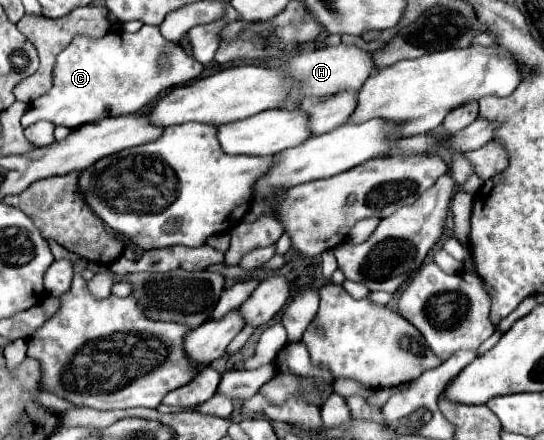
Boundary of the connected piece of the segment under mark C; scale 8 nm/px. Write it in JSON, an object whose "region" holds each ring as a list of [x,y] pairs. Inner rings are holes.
{"region":[[[143,25],[137,33],[111,31],[103,39],[75,37],[57,57],[51,91],[29,105],[21,117],[21,125],[29,127],[37,121],[49,121],[75,129],[103,117],[137,113],[153,103],[165,89],[189,83],[199,77],[201,71],[203,65],[189,57],[179,43],[167,41],[159,27],[153,25]],[[161,59],[167,59],[167,67],[159,63]]]}

